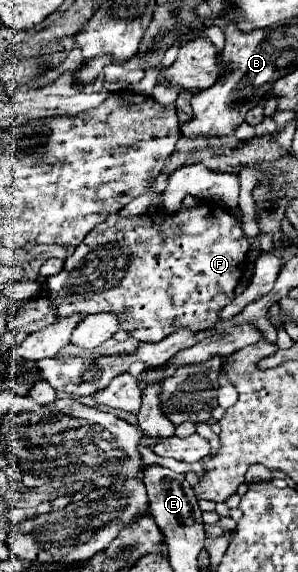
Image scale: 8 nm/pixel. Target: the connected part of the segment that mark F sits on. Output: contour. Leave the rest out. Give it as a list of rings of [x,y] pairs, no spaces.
[[[200,203],[194,209],[180,209],[176,215],[150,213],[140,217],[120,217],[114,213],[88,233],[74,255],[66,259],[66,267],[62,259],[48,259],[42,265],[40,275],[48,277],[46,287],[48,297],[56,307],[56,317],[80,315],[84,319],[94,313],[114,313],[124,321],[124,331],[128,335],[150,343],[162,341],[182,327],[188,327],[190,331],[210,327],[218,321],[218,313],[236,297],[234,289],[244,277],[246,253],[250,249],[240,223],[230,219],[230,213],[224,213],[222,207],[210,203]]]

